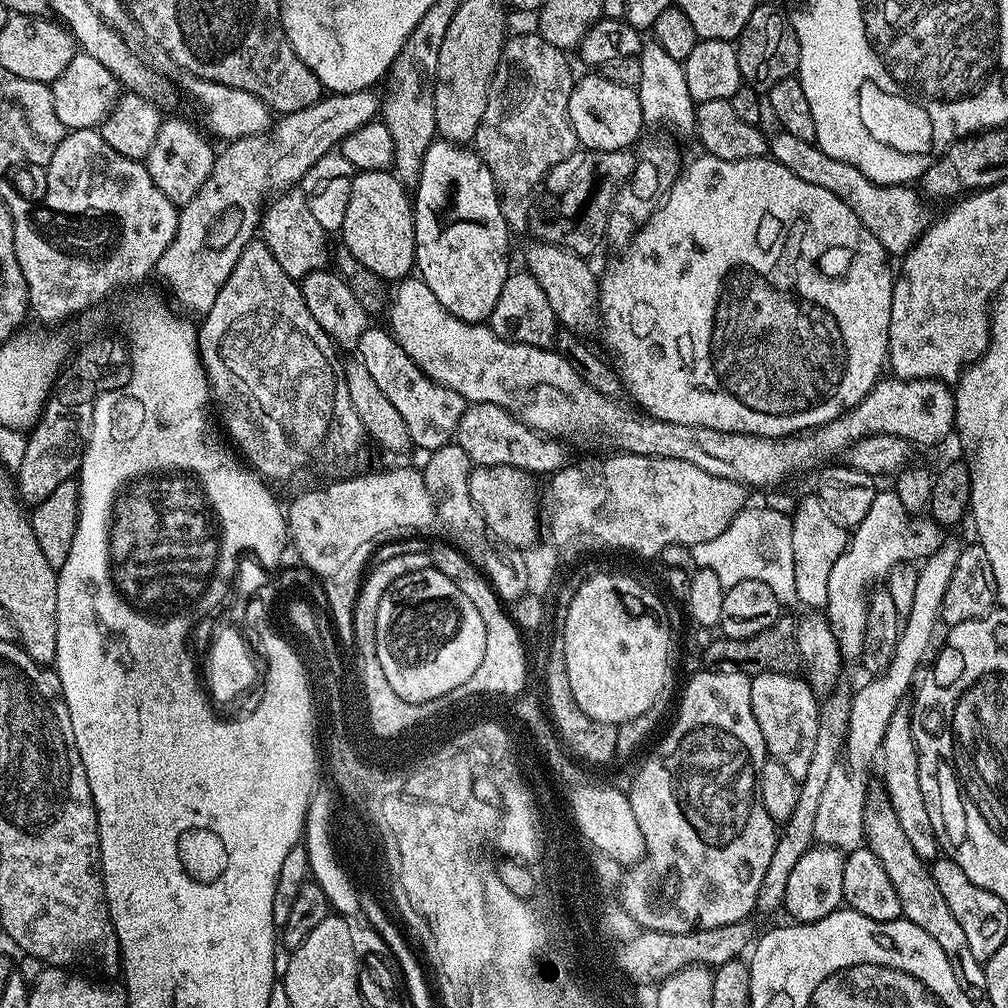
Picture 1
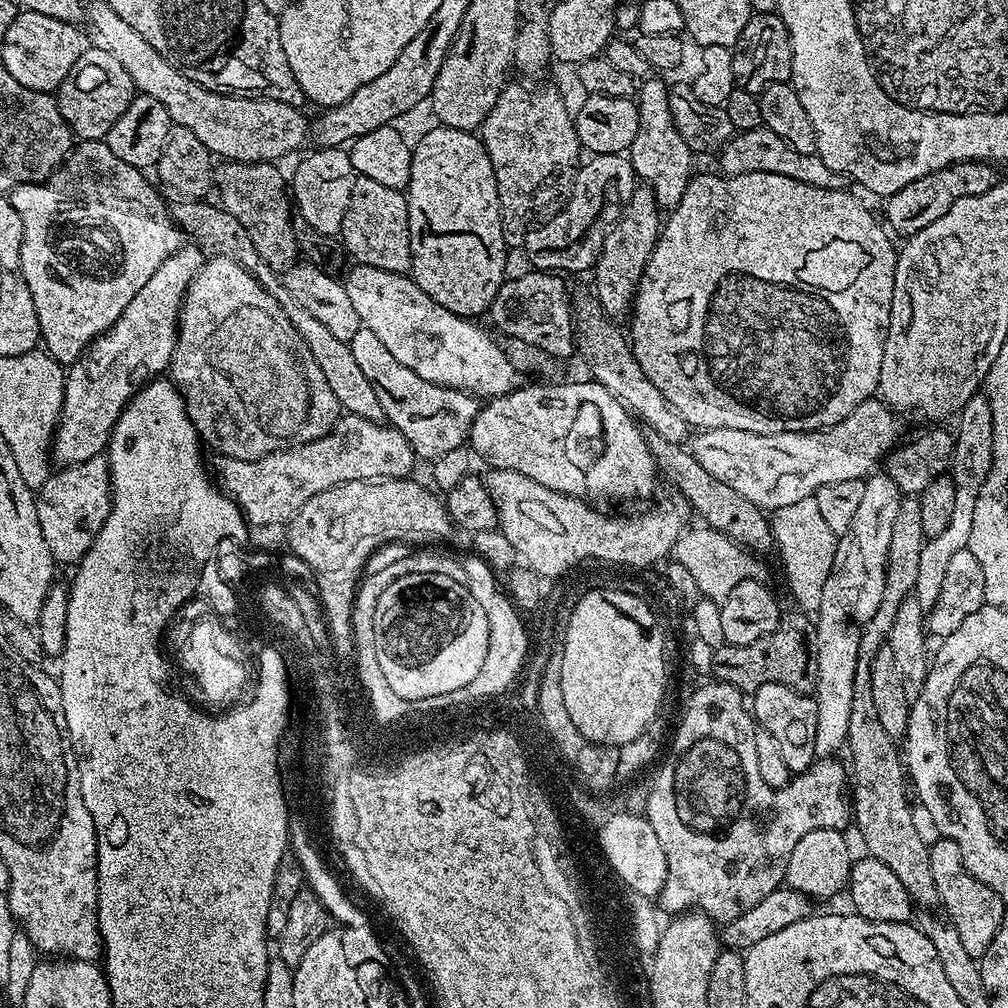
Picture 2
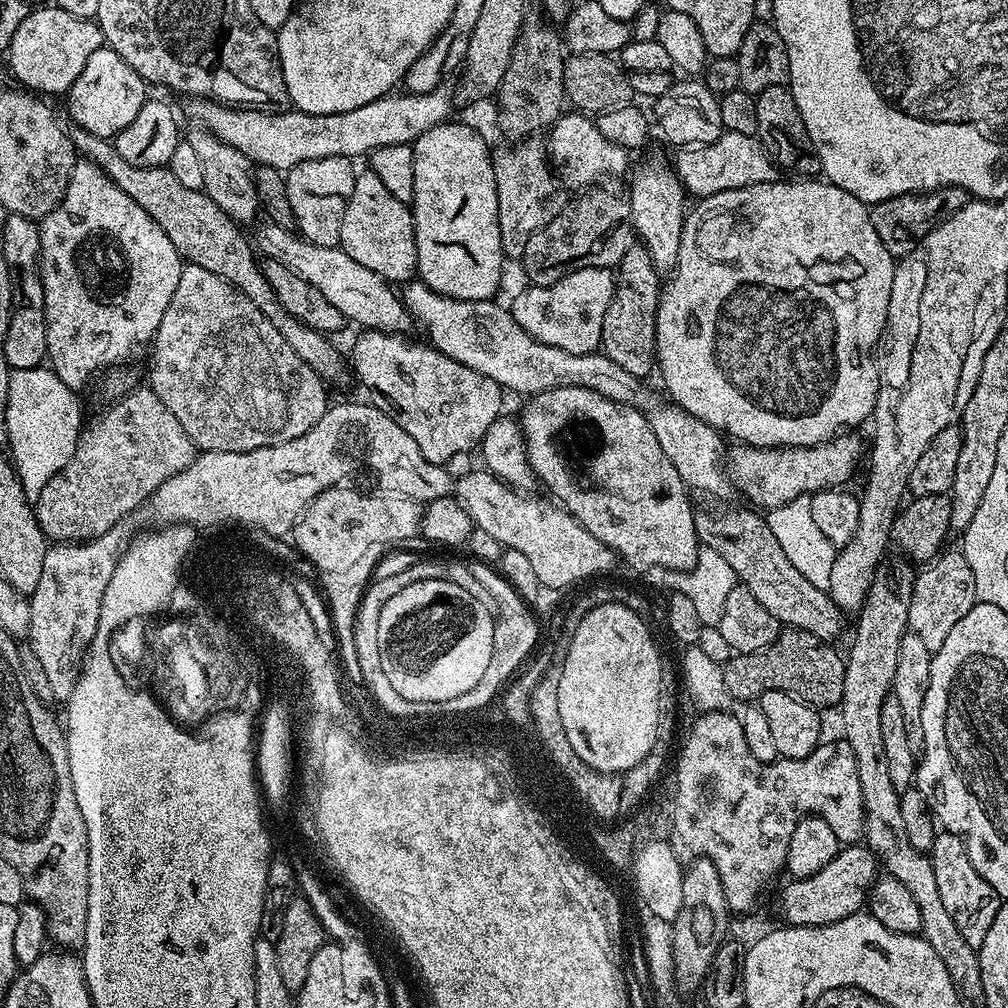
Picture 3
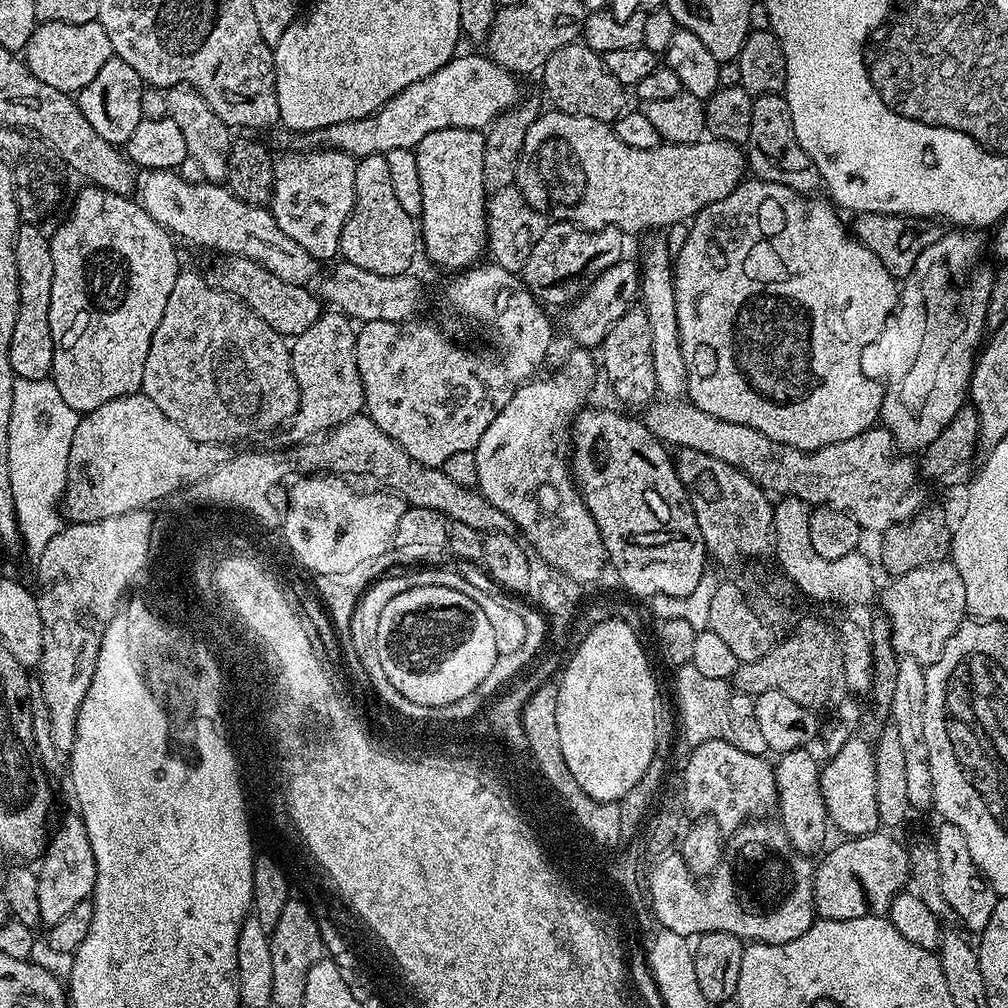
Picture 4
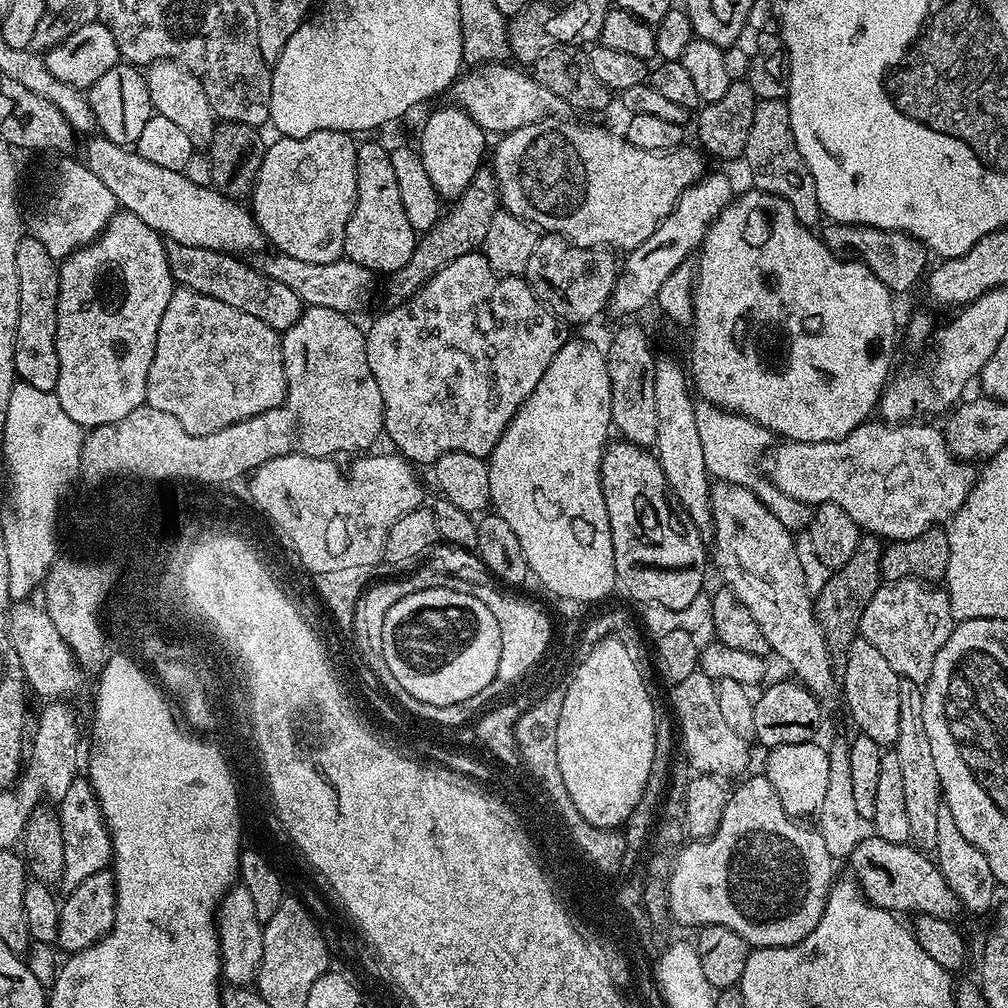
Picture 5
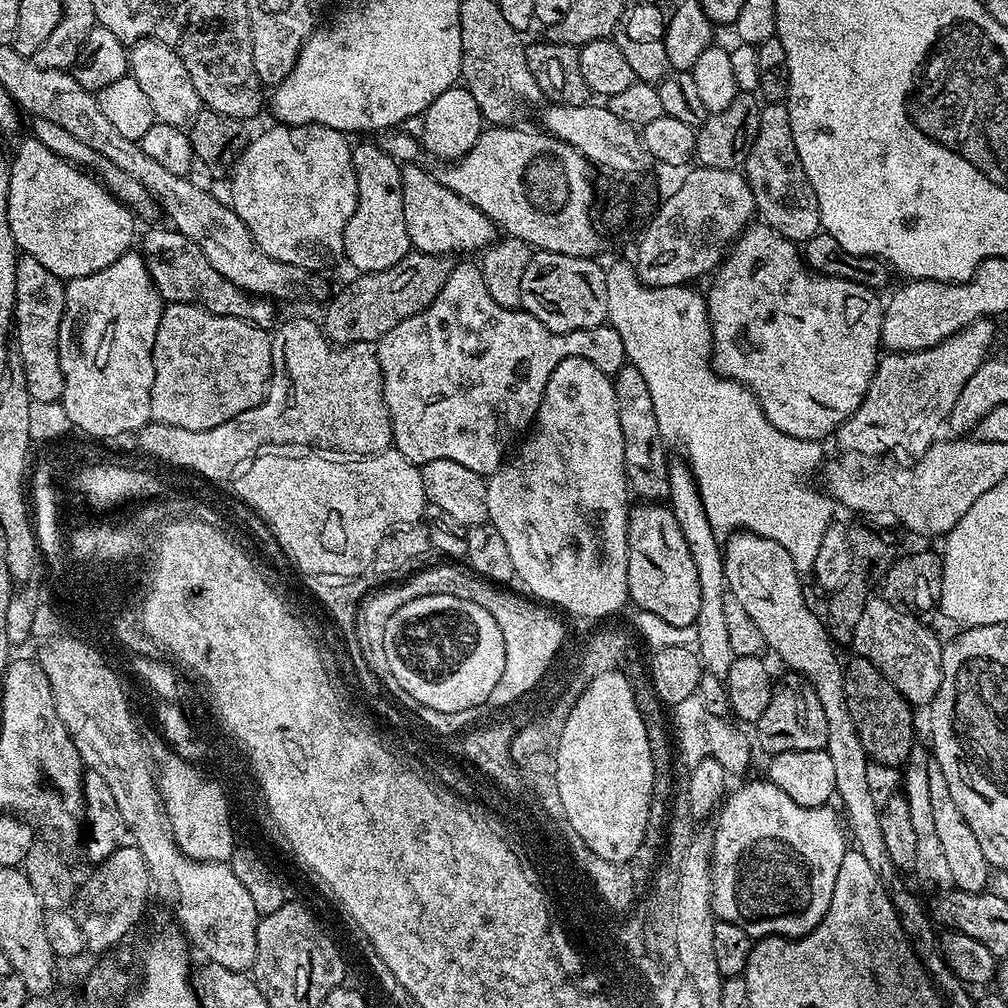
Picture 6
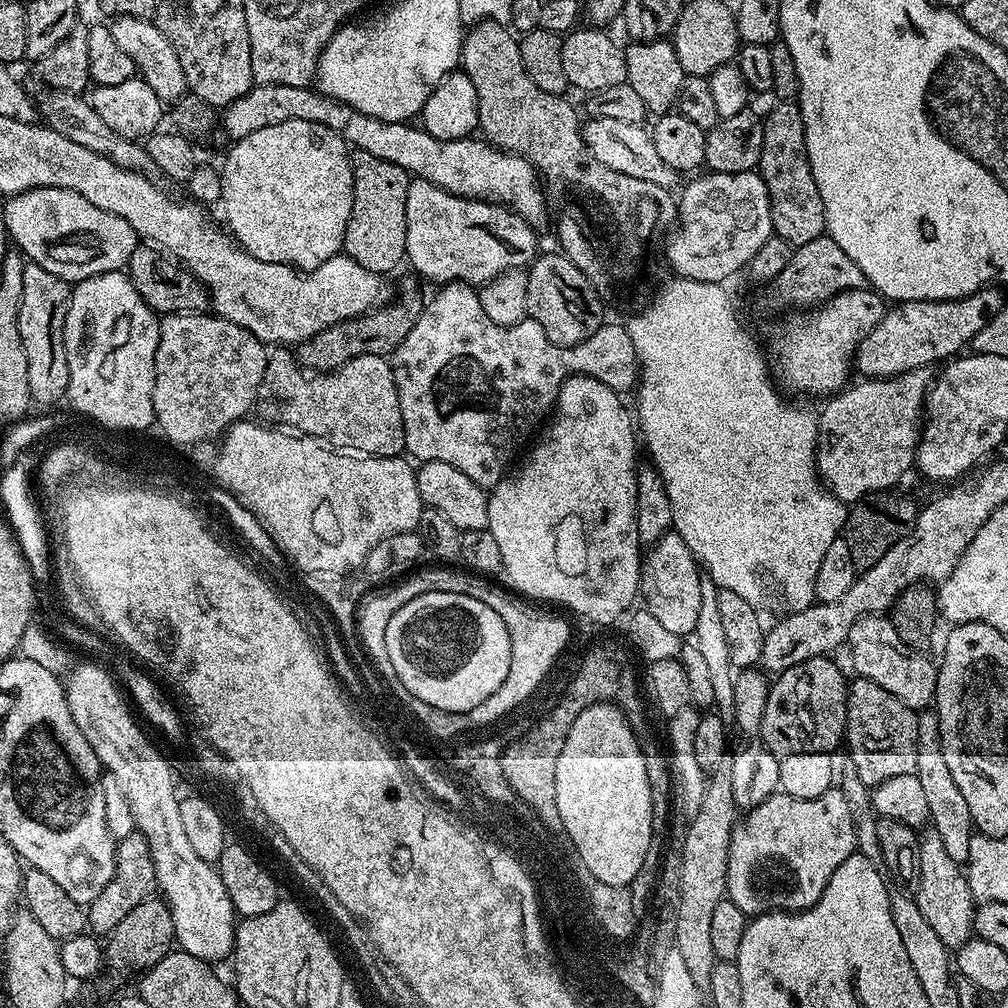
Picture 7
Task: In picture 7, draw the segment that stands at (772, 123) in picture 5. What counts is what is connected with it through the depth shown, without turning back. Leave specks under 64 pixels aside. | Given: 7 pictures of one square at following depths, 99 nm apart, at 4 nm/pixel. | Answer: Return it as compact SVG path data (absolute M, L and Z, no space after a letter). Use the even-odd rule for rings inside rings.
M776 102L763 117L762 154L758 171L770 198L772 231L792 248L825 235L824 207L806 158L806 134L802 126L800 105L796 102Z

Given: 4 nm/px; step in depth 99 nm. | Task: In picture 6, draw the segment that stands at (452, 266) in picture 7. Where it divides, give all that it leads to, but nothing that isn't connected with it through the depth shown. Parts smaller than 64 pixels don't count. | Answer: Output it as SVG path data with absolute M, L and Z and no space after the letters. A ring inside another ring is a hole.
M419 163L405 164L400 169L402 174L402 211L406 214L406 230L410 234L412 248L417 252L434 254L435 256L452 256L456 252L476 252L489 247L497 239L498 229L486 214L482 214L480 208L476 208L470 202L440 184L435 175L432 176L426 169L420 168Z

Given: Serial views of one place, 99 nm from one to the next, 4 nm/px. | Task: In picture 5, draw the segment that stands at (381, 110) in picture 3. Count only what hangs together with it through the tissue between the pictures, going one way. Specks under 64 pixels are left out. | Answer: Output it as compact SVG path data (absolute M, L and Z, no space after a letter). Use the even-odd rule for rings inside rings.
M508 62L473 67L457 76L453 82L450 89L451 103L474 118L474 122L478 122L478 126L488 134L513 132L534 122L567 117L570 112L568 104L562 102L554 90L546 90L546 86L542 86L535 75L528 73L527 76L524 72L527 71L523 67Z

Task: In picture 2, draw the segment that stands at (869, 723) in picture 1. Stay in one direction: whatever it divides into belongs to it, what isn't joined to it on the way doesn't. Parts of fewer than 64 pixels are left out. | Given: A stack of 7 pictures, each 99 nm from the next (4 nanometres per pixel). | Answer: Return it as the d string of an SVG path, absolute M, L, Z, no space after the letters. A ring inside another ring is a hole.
M977 394L971 396L962 406L954 423L954 443L952 446L952 462L950 475L954 482L954 510L950 513L950 523L942 534L925 539L918 565L918 582L914 599L922 602L926 610L931 610L934 602L938 602L938 594L942 594L942 582L946 579L946 570L958 550L968 547L970 530L974 530L974 506L978 494L982 494L982 486L990 474L990 466L994 462L994 414L990 410L987 396Z

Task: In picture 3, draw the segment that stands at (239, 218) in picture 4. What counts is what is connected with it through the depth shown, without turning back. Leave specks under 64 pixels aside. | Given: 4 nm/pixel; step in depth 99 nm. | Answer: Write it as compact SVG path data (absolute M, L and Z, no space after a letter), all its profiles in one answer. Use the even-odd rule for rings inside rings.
M271 222L257 223L254 244L261 257L282 262L290 270L294 270L300 278L306 278L326 299L344 315L345 321L361 324L364 330L379 330L393 334L407 333L410 317L403 299L397 289L387 280L383 280L374 270L366 270L366 266L358 266L350 254L337 246L327 248L310 243L301 238L293 229L283 228Z

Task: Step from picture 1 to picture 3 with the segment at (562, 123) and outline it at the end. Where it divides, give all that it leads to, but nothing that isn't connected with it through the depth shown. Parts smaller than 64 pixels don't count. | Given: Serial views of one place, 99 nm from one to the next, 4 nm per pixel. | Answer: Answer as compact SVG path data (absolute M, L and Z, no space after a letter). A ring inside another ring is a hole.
M529 138L513 143L512 148L495 149L492 157L494 182L498 190L498 230L502 238L502 250L505 257L523 257L526 242L543 224L550 219L548 199L558 189L558 180L554 175L548 158L548 150L543 139Z

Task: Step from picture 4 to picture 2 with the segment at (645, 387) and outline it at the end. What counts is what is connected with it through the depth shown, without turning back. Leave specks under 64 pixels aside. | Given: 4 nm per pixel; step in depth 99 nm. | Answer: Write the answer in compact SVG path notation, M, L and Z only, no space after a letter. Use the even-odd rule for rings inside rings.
M637 187L618 223L606 234L604 247L601 248L600 256L596 259L594 295L609 318L627 317L631 313L632 306L636 302L636 291L640 280L644 276L656 241L660 238L661 224L662 209L656 203L651 187Z

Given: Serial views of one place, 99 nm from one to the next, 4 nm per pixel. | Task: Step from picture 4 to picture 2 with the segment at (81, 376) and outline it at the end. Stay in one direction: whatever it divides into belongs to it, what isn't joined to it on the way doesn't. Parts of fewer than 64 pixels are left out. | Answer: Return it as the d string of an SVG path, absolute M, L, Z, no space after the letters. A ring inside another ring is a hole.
M86 140L77 143L68 153L68 159L57 168L55 174L43 184L23 184L7 193L8 201L18 210L22 218L22 262L19 274L30 286L30 298L34 298L34 310L38 310L38 322L40 323L40 338L43 347L51 353L53 359L60 365L75 364L80 359L81 352L98 336L103 336L112 325L118 322L118 318L126 306L130 306L130 298L146 286L146 282L153 276L154 270L166 262L171 252L175 252L182 244L182 233L176 227L169 205L164 205L164 200L148 185L148 180L143 171L134 166L126 166L122 158L116 157L110 151L110 146L104 140Z

